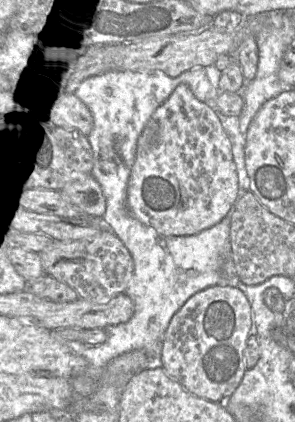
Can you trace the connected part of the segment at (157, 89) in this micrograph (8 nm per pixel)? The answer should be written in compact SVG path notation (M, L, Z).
M193 67L177 77L170 77L160 70L108 70L104 74L85 78L75 86L71 96L84 103L93 115L93 129L87 139L93 152L92 176L99 183L106 200L102 219L111 226L134 262L133 276L124 292L134 303L131 319L106 327L107 339L101 344L87 346L80 341L66 342L73 352L84 357L88 363L86 370L72 380L75 405L78 400L87 399L96 390L107 365L116 357L135 350L146 351L148 358L161 356L168 325L191 296L211 286L235 286L236 282L241 282L234 275L231 259L231 211L218 224L197 234L166 236L141 223L127 207L127 186L138 137L153 112L179 84L186 84L199 101L206 103L217 113L232 143L239 196L250 191L250 179L245 166L245 139L239 130L239 118L224 115L215 107L219 89L211 85L205 67Z

